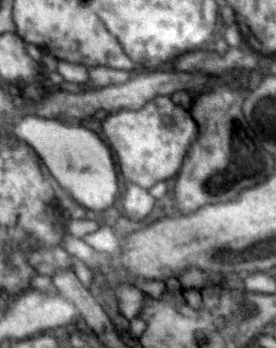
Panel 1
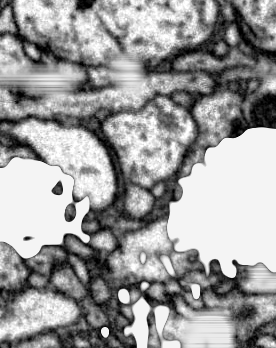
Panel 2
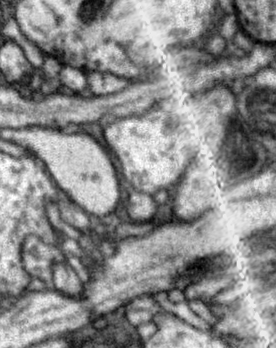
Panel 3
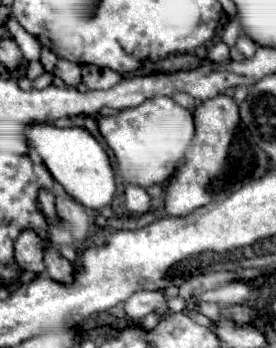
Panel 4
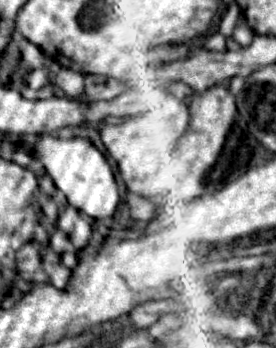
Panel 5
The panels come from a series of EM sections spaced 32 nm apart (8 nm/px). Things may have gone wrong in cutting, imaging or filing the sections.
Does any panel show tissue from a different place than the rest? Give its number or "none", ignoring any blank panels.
none

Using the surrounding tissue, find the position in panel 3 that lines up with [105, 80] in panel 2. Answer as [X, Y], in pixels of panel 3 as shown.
[108, 86]

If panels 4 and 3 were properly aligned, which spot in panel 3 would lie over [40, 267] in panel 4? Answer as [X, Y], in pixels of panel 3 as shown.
[43, 273]

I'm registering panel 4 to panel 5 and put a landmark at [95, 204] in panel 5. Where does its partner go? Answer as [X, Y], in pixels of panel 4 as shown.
[92, 194]

